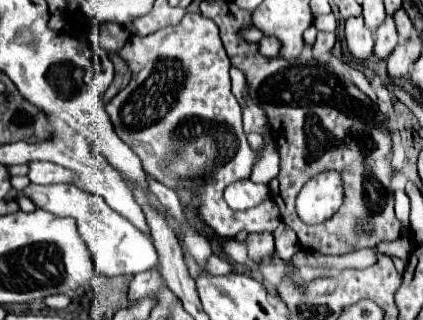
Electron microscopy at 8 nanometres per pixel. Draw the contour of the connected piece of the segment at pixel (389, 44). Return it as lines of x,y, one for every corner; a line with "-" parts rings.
387,17
379,27
377,27
377,39
375,39
375,49
373,53
381,59
387,59
389,53
393,51
393,47
397,45
399,41
399,33
395,29
395,23
393,23
393,17

